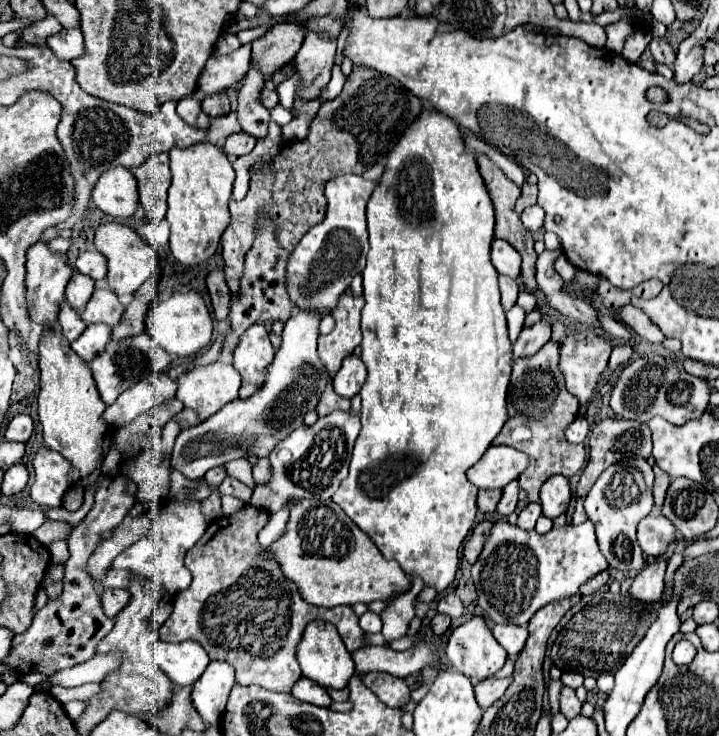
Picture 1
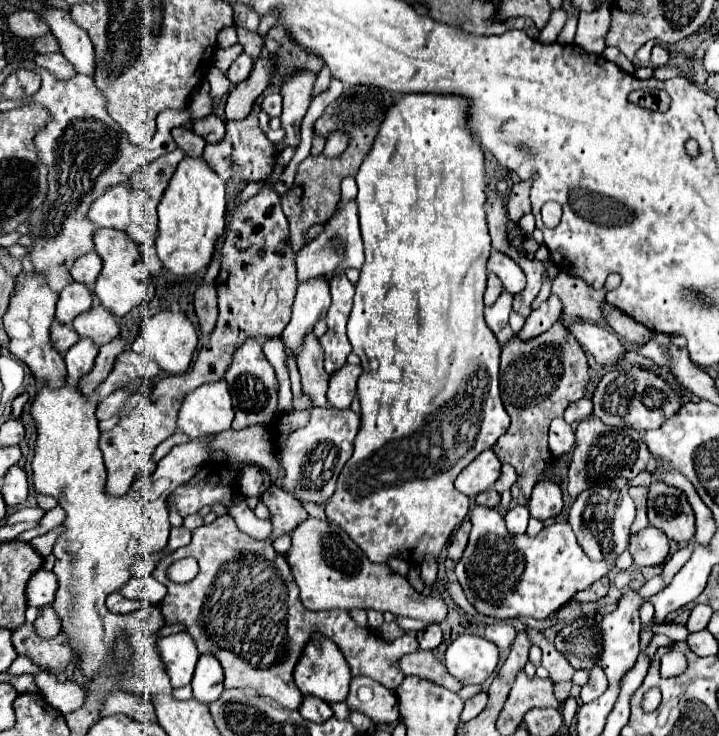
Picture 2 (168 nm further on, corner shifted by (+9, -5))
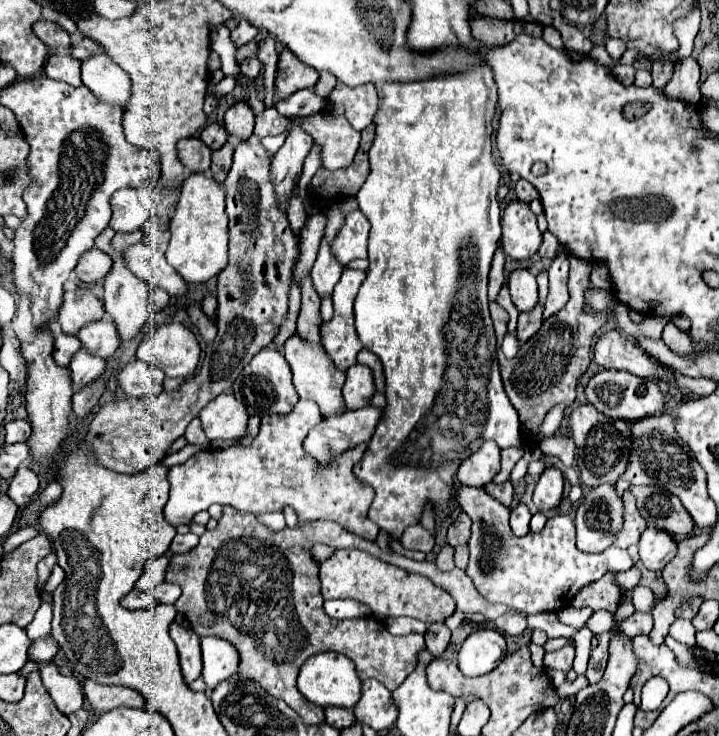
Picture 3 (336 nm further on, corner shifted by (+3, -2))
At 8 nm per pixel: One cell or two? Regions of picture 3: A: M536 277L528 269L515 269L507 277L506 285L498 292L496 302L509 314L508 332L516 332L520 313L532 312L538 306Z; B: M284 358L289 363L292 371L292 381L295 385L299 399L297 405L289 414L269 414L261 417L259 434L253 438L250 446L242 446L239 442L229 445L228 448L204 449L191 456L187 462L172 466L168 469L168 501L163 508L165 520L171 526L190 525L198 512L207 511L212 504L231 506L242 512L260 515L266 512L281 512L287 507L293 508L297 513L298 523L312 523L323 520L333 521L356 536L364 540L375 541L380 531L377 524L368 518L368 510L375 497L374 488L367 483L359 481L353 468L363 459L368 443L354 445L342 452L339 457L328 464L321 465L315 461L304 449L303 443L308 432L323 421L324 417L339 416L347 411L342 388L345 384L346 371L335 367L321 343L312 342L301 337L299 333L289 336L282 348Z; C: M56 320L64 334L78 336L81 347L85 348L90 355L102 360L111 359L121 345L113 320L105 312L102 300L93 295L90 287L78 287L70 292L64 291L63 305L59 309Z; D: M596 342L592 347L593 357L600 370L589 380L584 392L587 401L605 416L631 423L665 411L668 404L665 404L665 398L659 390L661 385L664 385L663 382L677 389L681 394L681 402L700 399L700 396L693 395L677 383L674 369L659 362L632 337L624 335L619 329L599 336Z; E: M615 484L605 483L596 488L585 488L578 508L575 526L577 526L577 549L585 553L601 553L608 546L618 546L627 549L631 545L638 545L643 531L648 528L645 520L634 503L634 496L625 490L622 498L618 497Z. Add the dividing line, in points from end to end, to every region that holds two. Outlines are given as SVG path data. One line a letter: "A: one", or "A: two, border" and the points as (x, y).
A: two, border (505, 285), (508, 287), (513, 306), (520, 312)
B: two, border (300, 399), (311, 399), (324, 416)
C: two, border (106, 313), (95, 322), (87, 323), (78, 332), (78, 335)
D: two, border (600, 368), (630, 371), (638, 377), (661, 384)
E: two, border (621, 498), (623, 505), (622, 525), (614, 537), (613, 544)

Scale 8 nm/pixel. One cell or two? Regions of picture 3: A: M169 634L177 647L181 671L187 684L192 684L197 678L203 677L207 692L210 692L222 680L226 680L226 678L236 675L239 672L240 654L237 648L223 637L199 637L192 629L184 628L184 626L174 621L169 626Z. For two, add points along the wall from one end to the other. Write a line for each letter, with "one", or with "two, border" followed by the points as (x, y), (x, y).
A: two, border (200, 637), (199, 647), (201, 650), (202, 676)

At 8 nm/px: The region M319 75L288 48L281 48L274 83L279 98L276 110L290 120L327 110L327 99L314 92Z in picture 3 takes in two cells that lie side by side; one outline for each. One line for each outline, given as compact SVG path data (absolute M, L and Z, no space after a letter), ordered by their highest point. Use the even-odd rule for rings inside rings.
M281 48L274 83L278 101L289 99L289 96L298 90L314 89L319 75L320 73L310 66L302 64L288 48Z
M303 89L294 92L289 99L276 101L276 110L287 119L310 116L327 110L327 99L319 96L314 89Z

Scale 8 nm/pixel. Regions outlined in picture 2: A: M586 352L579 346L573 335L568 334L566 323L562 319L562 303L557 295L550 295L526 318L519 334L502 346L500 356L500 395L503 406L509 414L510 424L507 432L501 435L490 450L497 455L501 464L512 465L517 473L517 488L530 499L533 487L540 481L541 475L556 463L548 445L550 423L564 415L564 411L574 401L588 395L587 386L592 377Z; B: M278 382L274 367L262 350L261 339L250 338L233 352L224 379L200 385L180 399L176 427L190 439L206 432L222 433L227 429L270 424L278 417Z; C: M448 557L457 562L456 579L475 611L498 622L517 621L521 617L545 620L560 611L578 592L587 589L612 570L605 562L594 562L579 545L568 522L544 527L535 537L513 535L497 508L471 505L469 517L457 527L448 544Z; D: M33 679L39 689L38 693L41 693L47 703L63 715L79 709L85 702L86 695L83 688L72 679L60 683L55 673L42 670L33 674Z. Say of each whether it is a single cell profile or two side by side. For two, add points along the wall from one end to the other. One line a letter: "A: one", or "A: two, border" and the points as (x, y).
A: two, border (561, 319), (557, 319), (541, 334), (532, 338), (523, 340), (515, 336)
B: two, border (224, 379), (232, 402), (232, 427)
C: two, border (469, 517), (471, 528), (467, 544), (457, 562)
D: one

